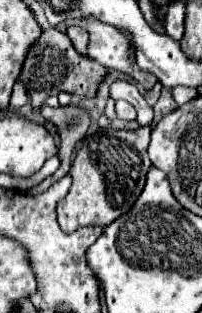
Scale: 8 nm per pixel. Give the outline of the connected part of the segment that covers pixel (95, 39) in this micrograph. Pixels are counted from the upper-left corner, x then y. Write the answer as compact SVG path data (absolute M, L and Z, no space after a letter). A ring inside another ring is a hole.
M93 18L65 22L65 26L71 26L71 24L79 24L89 30L89 56L93 60L97 60L105 68L113 68L113 70L127 74L137 84L141 84L141 88L145 92L149 92L155 86L157 78L149 72L141 72L141 68L137 68L135 60L129 56L131 42L125 40L125 36L121 32L117 32L115 28L111 28L99 20L93 20Z

